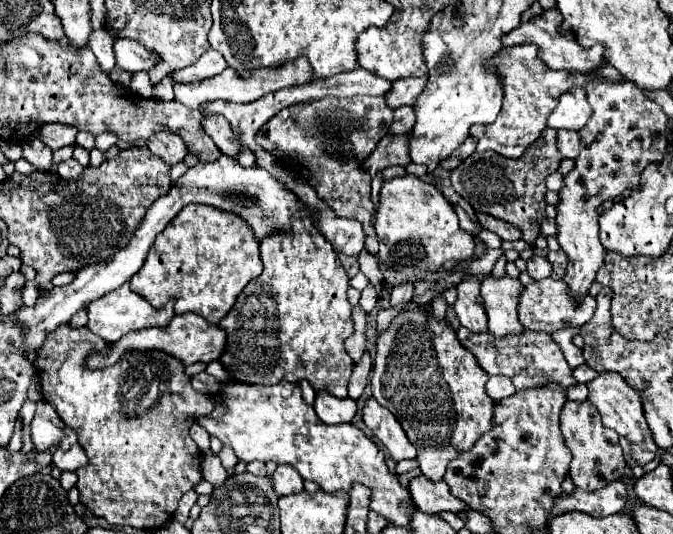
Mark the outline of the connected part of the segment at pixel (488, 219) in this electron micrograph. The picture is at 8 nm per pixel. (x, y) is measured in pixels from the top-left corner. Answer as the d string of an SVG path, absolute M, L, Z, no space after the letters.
M477 215L481 225L493 233L497 233L503 241L515 241L515 239L521 239L521 231L515 227L515 225L509 225L501 219L495 219L491 215Z

